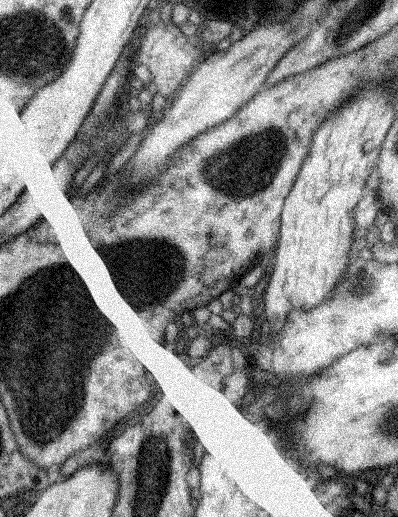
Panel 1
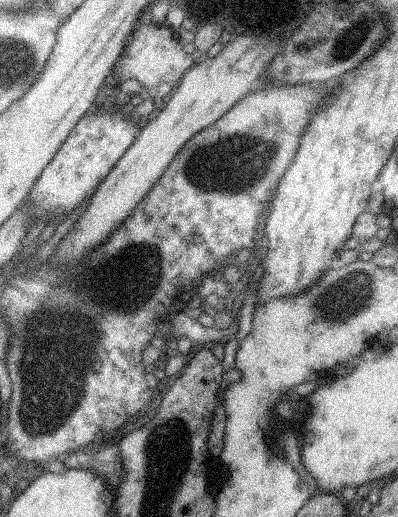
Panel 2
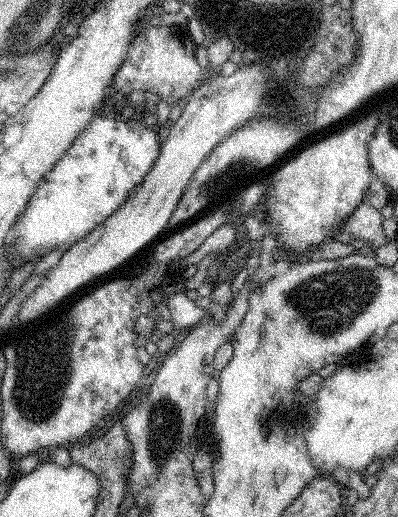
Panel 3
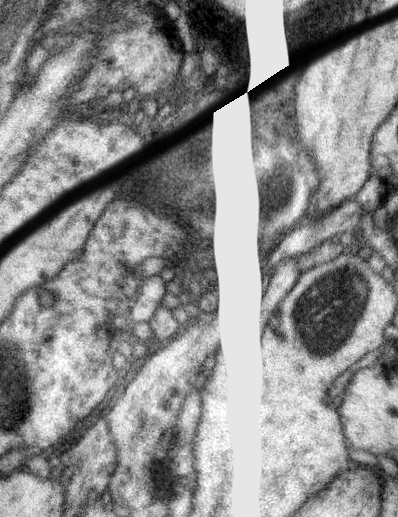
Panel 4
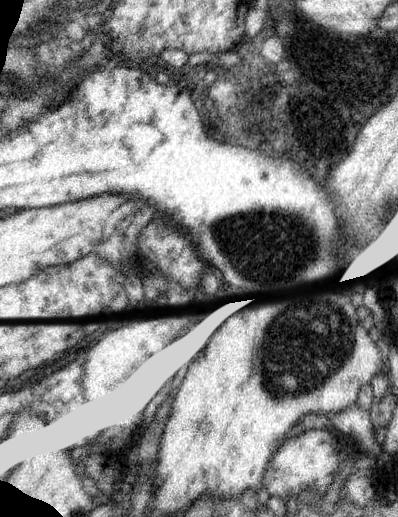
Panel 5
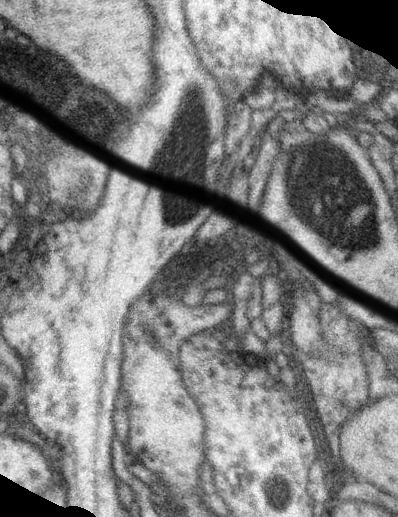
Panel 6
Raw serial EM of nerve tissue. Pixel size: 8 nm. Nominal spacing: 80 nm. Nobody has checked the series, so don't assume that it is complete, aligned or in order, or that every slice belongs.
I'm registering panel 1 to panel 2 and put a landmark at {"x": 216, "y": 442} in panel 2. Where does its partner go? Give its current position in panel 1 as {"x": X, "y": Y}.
{"x": 195, "y": 455}

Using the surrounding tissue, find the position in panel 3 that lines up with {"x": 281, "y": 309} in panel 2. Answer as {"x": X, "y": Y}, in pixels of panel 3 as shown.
{"x": 279, "y": 294}

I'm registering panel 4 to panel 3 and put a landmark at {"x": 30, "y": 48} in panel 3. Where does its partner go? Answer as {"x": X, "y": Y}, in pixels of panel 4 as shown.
{"x": 7, "y": 54}

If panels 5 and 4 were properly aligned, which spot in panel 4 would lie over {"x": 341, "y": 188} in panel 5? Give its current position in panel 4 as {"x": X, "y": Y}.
{"x": 317, "y": 106}

